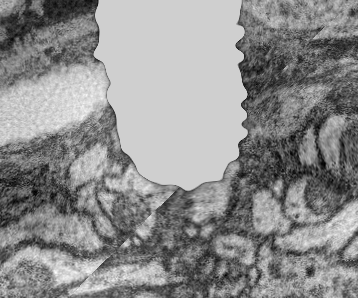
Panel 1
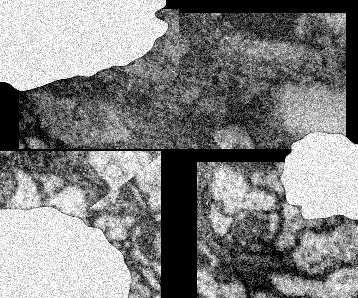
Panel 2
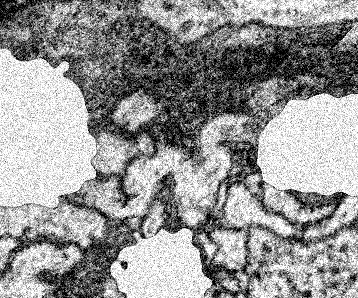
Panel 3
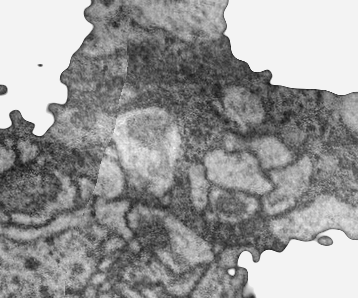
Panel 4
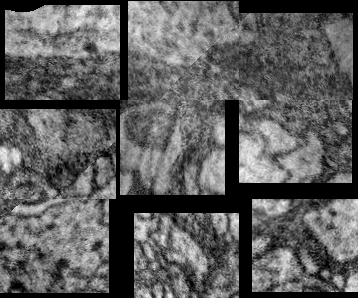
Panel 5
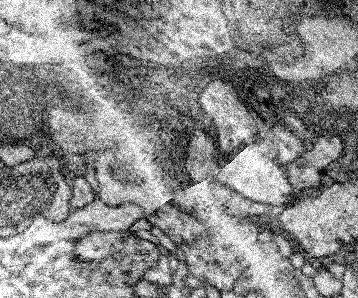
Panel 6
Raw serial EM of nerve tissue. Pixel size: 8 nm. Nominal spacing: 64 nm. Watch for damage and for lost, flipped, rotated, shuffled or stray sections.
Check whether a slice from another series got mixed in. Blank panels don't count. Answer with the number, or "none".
none

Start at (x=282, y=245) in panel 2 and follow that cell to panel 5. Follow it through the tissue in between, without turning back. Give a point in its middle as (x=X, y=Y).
(x=306, y=163)

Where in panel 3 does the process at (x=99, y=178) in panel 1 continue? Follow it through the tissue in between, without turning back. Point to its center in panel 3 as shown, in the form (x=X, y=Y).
(x=107, y=154)

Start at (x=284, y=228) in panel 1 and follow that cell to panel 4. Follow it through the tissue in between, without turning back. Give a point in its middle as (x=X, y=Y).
(x=106, y=179)

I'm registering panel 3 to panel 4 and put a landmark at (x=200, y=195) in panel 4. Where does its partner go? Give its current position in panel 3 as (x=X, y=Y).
(x=149, y=226)

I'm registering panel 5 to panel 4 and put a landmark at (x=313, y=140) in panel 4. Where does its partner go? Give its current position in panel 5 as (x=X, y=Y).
(x=316, y=131)

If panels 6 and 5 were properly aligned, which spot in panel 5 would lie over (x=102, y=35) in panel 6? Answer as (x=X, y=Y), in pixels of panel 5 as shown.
(x=106, y=39)

